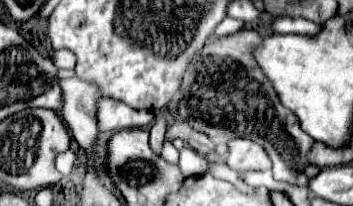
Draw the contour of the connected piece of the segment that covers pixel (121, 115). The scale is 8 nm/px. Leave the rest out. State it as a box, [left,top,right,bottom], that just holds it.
[97,98,153,132]

